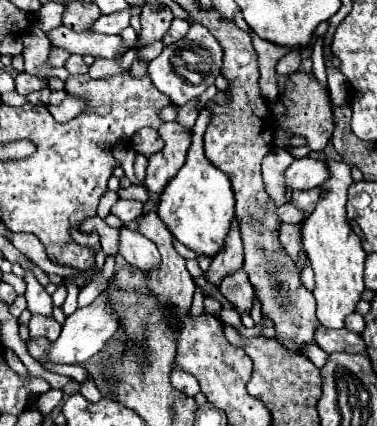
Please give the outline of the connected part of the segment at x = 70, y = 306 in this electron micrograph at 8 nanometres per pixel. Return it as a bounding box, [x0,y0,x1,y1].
[62,277,80,316]

